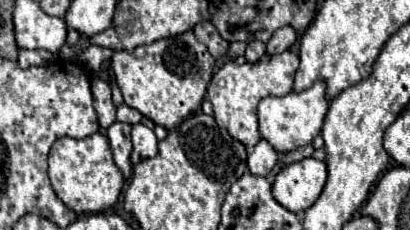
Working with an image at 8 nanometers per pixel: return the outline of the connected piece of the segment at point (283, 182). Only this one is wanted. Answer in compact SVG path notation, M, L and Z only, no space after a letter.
M307 157L283 167L273 183L273 197L291 213L307 211L323 191L327 163Z

